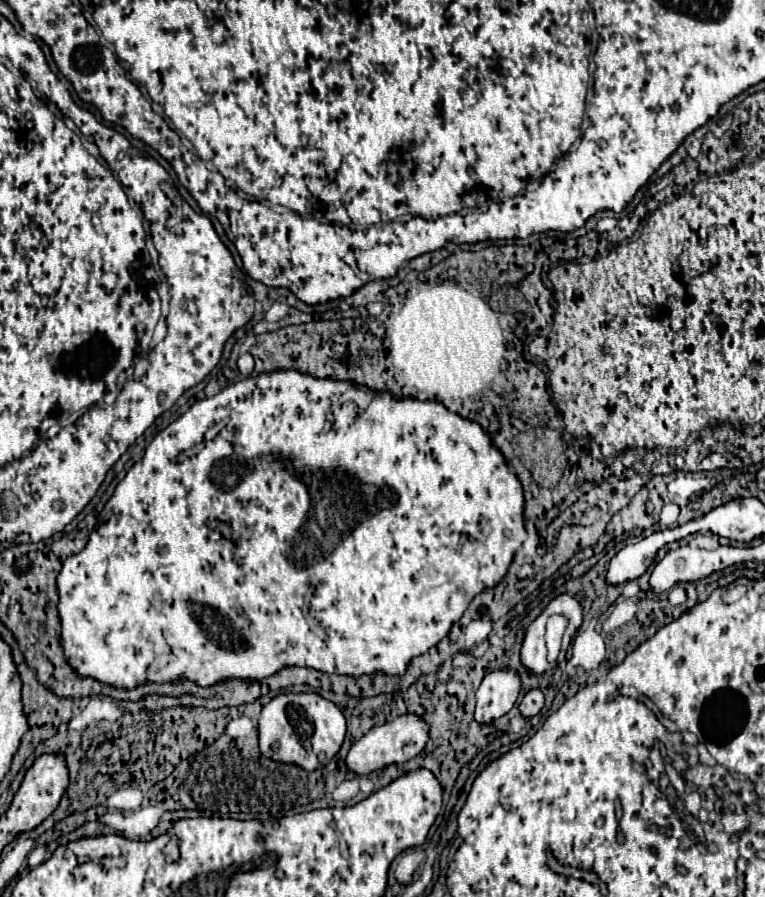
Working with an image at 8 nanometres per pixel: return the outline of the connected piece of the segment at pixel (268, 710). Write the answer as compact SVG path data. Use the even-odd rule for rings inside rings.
M281 693L261 709L259 717L259 749L273 761L295 763L307 771L315 771L331 761L345 739L345 717L341 709L323 699L319 693Z

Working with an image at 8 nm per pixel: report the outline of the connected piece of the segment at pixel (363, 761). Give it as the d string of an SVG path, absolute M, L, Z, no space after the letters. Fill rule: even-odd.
M407 713L407 715L393 717L393 719L385 721L383 725L375 725L373 729L369 729L369 733L365 733L349 749L347 767L359 775L369 775L371 771L381 769L391 763L405 763L423 751L427 739L429 739L429 725L419 715Z

